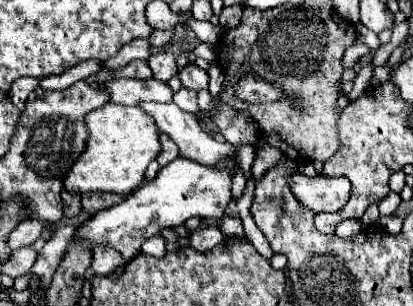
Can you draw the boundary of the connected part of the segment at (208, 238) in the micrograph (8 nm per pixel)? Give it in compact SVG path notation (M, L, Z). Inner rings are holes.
M206 226L206 228L198 228L190 234L190 246L196 250L196 252L204 252L204 250L210 250L212 246L220 244L224 240L222 232L218 226Z

